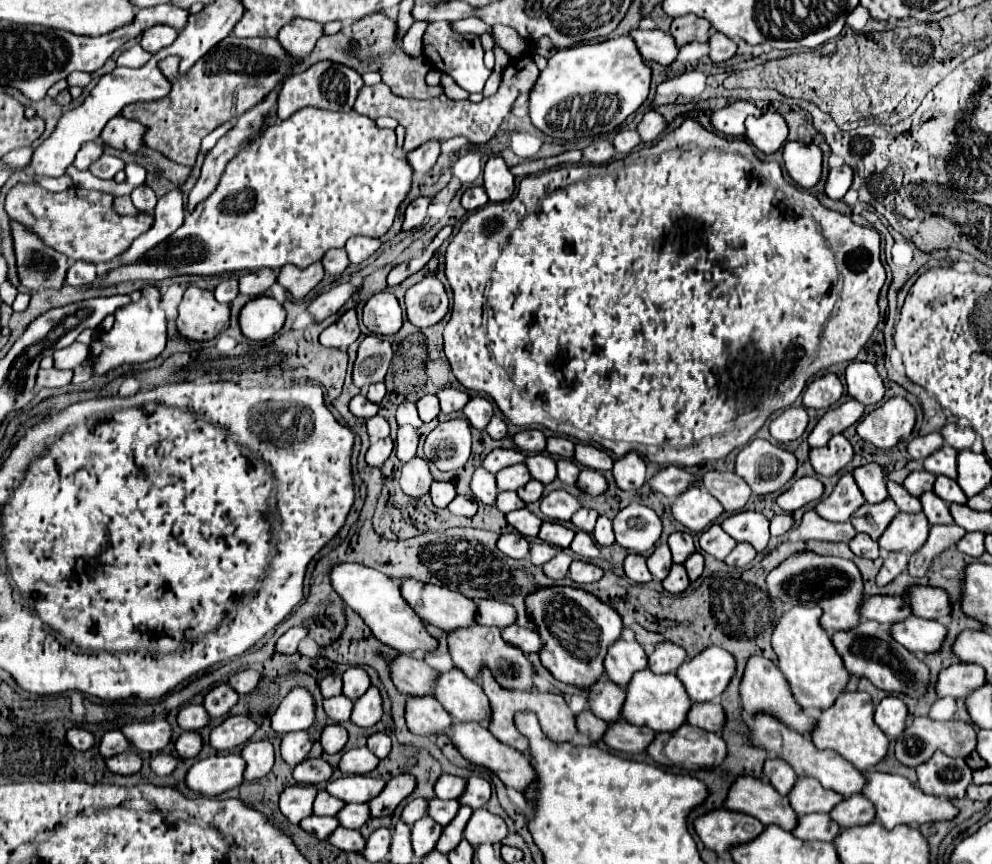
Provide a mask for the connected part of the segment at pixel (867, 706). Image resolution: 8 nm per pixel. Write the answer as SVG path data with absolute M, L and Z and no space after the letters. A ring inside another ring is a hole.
M843 693L835 701L833 707L823 711L819 717L819 725L813 731L811 739L815 747L819 749L831 749L837 751L843 759L855 763L855 767L863 773L871 771L879 761L885 759L887 749L889 749L889 739L881 733L881 729L873 723L873 713L875 707L871 703L871 697L867 693Z

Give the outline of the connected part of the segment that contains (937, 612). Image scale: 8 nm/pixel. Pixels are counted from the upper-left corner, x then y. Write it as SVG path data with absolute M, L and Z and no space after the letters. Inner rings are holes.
M911 587L907 601L913 609L913 615L923 619L943 619L951 617L953 613L947 591L937 587Z

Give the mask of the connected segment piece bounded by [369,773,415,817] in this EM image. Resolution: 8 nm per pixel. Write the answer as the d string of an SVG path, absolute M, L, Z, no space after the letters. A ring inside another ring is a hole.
M397 775L393 777L385 789L369 801L369 807L371 807L371 817L385 817L385 815L391 815L397 805L409 797L411 793L415 791L415 777L413 775Z

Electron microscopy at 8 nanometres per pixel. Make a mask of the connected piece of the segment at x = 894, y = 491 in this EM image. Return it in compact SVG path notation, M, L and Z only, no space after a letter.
M889 481L887 487L889 487L889 497L895 501L899 511L905 511L905 513L921 513L923 511L921 501L915 499L903 485L897 485L897 483Z

